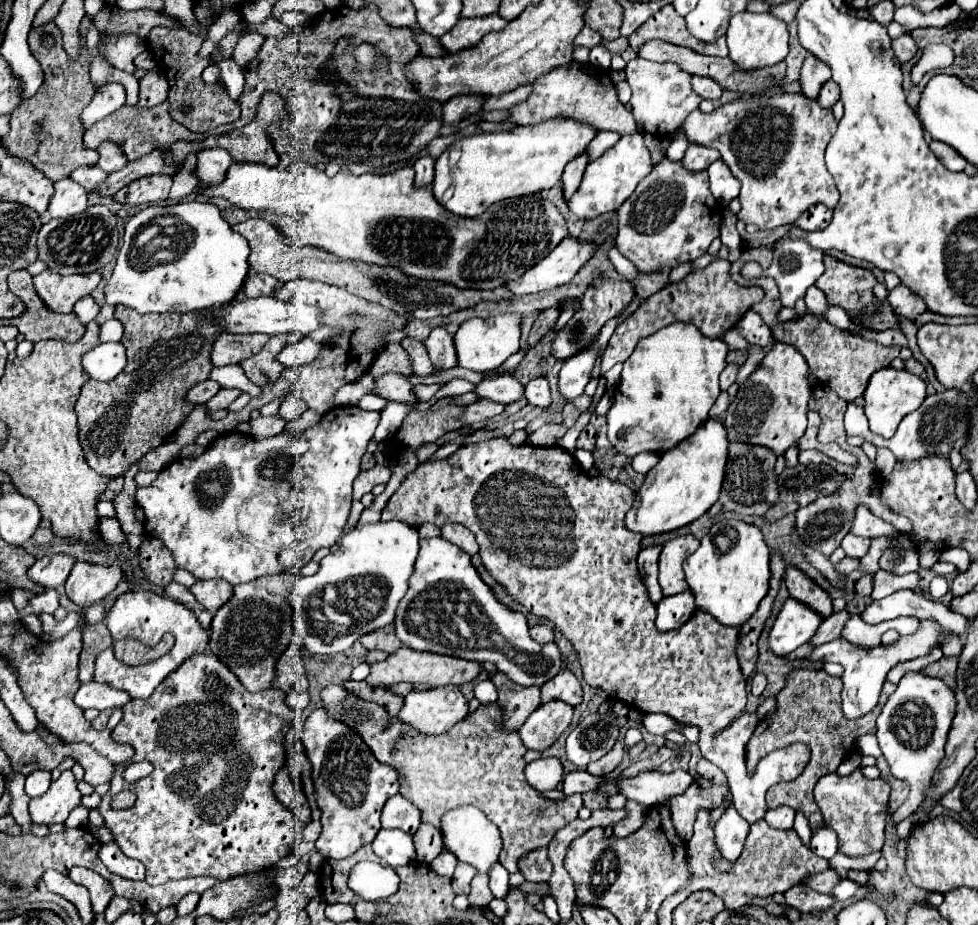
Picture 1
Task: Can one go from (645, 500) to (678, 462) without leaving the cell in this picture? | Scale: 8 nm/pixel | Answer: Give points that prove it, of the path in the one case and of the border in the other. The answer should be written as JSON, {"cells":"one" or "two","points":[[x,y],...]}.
{"cells":"one","points":[[659,481]]}

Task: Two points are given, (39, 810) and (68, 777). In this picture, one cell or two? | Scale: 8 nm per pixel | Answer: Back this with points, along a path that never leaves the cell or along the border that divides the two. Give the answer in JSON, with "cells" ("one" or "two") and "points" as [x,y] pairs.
{"cells":"one","points":[[58,798]]}

